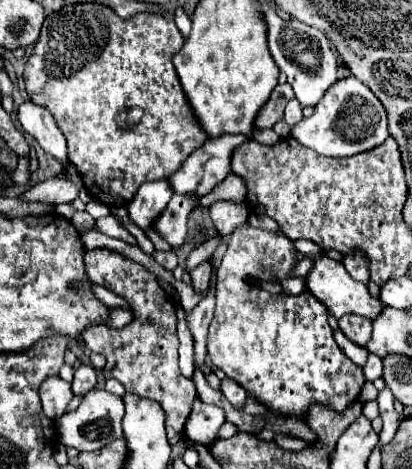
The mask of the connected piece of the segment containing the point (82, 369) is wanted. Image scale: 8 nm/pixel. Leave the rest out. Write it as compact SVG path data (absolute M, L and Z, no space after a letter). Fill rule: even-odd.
M87 364L77 366L73 378L73 394L85 394L95 388L95 370Z

